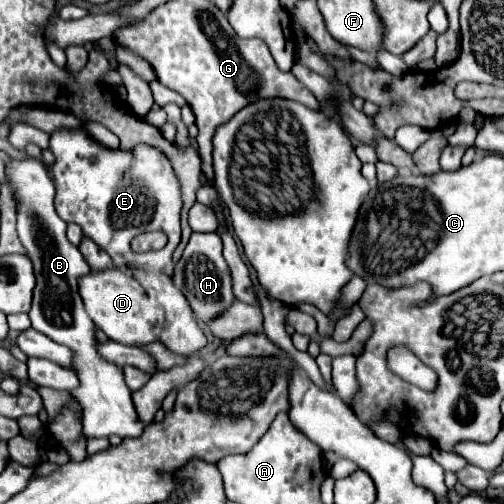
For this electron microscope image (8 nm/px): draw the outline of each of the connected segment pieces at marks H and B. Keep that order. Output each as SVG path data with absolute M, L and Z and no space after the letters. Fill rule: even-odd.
M217 232L191 234L191 240L183 252L183 258L175 266L173 282L183 292L183 296L187 298L189 306L193 308L193 312L201 324L215 320L217 316L221 316L221 312L225 312L229 308L229 304L235 302L233 288L231 288L231 272L229 272L229 266L225 264L221 248L223 248L223 244L221 244L221 238L217 236Z
M35 158L23 162L11 160L11 164L5 168L5 174L7 184L15 190L19 198L19 240L27 248L37 276L37 286L33 290L33 308L29 310L29 318L37 332L49 336L57 344L69 346L75 352L75 372L81 382L75 390L75 396L77 400L81 400L83 406L83 434L87 438L109 438L111 434L117 434L121 438L141 436L145 424L139 422L139 416L131 400L131 390L123 380L123 370L103 360L95 350L95 326L83 308L81 296L77 294L77 278L89 272L89 264L81 256L79 248L69 244L65 236L65 222L57 216L53 206L53 180L49 178L45 166Z

